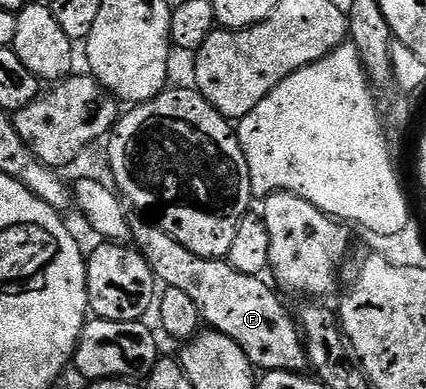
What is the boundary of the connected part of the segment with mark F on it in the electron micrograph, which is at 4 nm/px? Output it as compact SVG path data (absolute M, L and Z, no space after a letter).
M140 217L131 218L135 246L147 257L157 281L178 288L194 299L207 328L234 339L257 370L281 369L287 373L300 373L309 368L308 353L304 350L304 338L297 322L290 309L288 313L287 307L280 302L281 294L271 284L268 286L263 276L243 274L224 259L194 255L159 225Z

